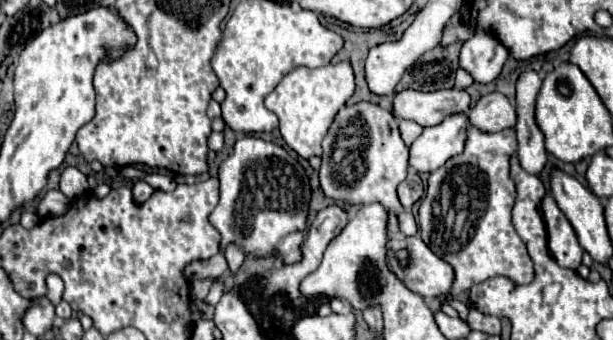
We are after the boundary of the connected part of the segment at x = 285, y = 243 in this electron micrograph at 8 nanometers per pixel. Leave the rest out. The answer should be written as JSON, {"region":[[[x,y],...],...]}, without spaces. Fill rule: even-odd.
{"region":[[[249,135],[239,139],[233,153],[221,163],[219,181],[221,199],[209,219],[221,233],[221,251],[211,259],[195,261],[191,267],[185,267],[185,277],[189,277],[189,281],[219,277],[227,269],[223,251],[229,243],[239,245],[243,253],[253,253],[255,257],[277,251],[283,263],[295,263],[301,259],[311,187],[297,159],[293,159],[283,147]]]}

